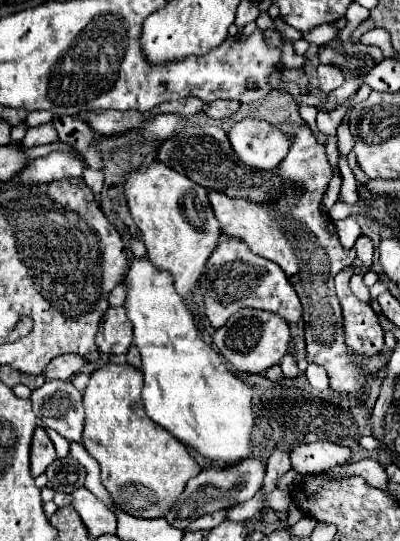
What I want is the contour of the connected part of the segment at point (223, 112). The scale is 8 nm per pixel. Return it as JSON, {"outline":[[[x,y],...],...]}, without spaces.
{"outline":[[[213,101],[209,105],[203,105],[203,113],[211,119],[225,119],[231,117],[233,113],[237,113],[241,107],[241,103],[227,103],[227,101]]]}

